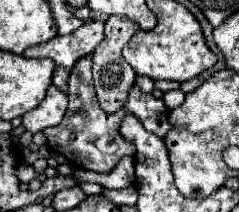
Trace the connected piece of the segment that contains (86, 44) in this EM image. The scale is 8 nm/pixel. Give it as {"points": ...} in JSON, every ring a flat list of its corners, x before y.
{"points":[[91,20,67,36,55,36,47,40,45,44,27,48,23,56,25,58,51,58,55,62,53,84,61,92,67,92,67,80,69,80,73,64,81,56,93,52,95,46,101,42,101,38,103,38,103,22]]}

